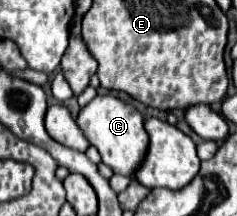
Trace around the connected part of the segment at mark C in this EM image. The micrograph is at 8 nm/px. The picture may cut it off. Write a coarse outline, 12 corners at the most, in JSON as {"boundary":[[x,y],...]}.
{"boundary":[[114,95],[78,127],[114,173],[134,177],[148,153],[146,119]]}

